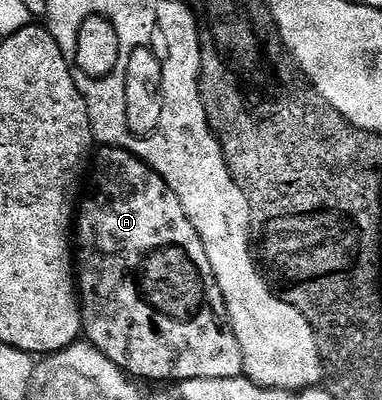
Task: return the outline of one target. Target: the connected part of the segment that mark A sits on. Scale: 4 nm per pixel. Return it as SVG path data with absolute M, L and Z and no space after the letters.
M103 145L93 154L88 184L76 209L76 284L82 306L82 331L85 340L95 345L105 357L112 359L112 363L116 363L116 367L123 369L131 378L141 379L143 382L177 383L188 379L232 379L243 376L244 355L230 326L230 319L226 316L224 295L216 283L216 275L212 275L212 263L208 263L208 255L204 251L204 243L200 243L200 235L196 235L196 227L192 227L176 191L168 187L165 179L136 154L120 149L117 145Z

